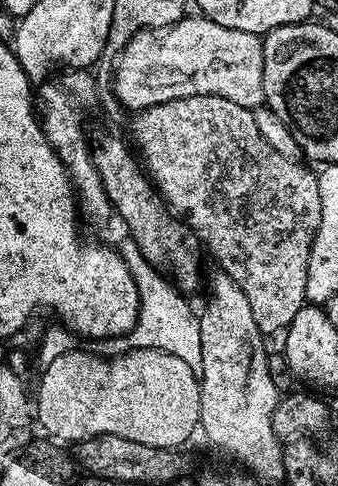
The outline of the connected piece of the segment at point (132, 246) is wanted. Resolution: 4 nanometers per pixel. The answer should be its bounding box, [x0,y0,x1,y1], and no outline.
[119,240,203,372]

